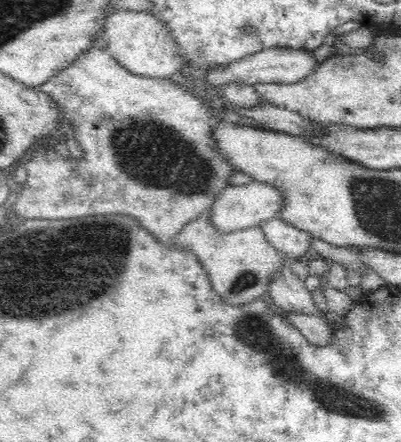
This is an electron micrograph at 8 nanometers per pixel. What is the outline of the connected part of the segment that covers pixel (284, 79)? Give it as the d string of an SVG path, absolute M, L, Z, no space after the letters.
M290 47L272 48L258 51L254 55L246 55L246 58L234 61L227 66L208 70L204 78L209 87L236 83L236 81L243 81L250 85L254 85L254 83L302 83L303 79L310 77L311 73L315 72L318 67L320 64L314 55L306 50Z

